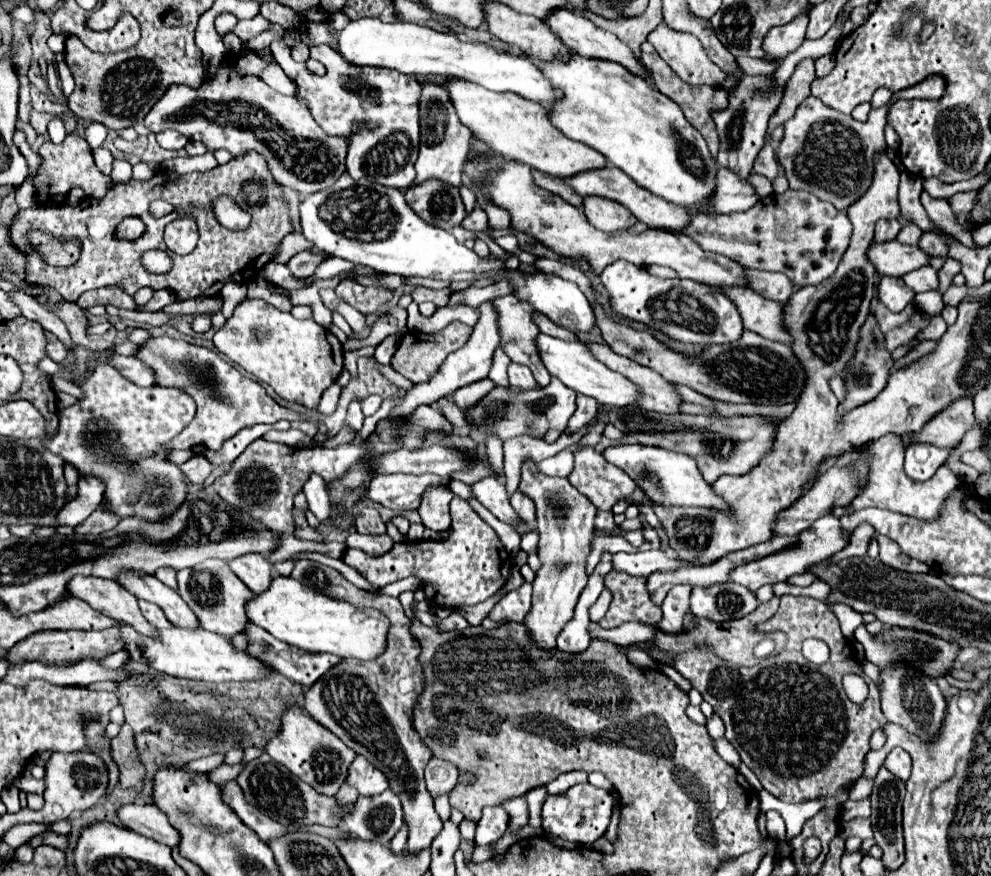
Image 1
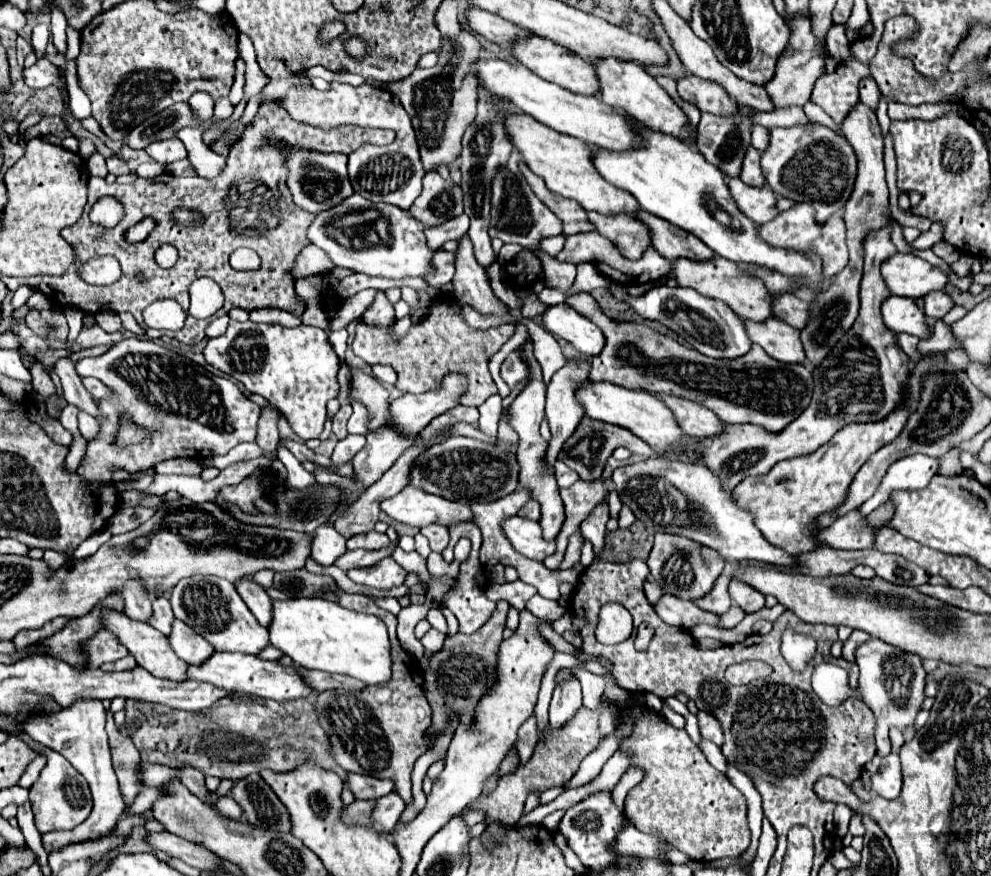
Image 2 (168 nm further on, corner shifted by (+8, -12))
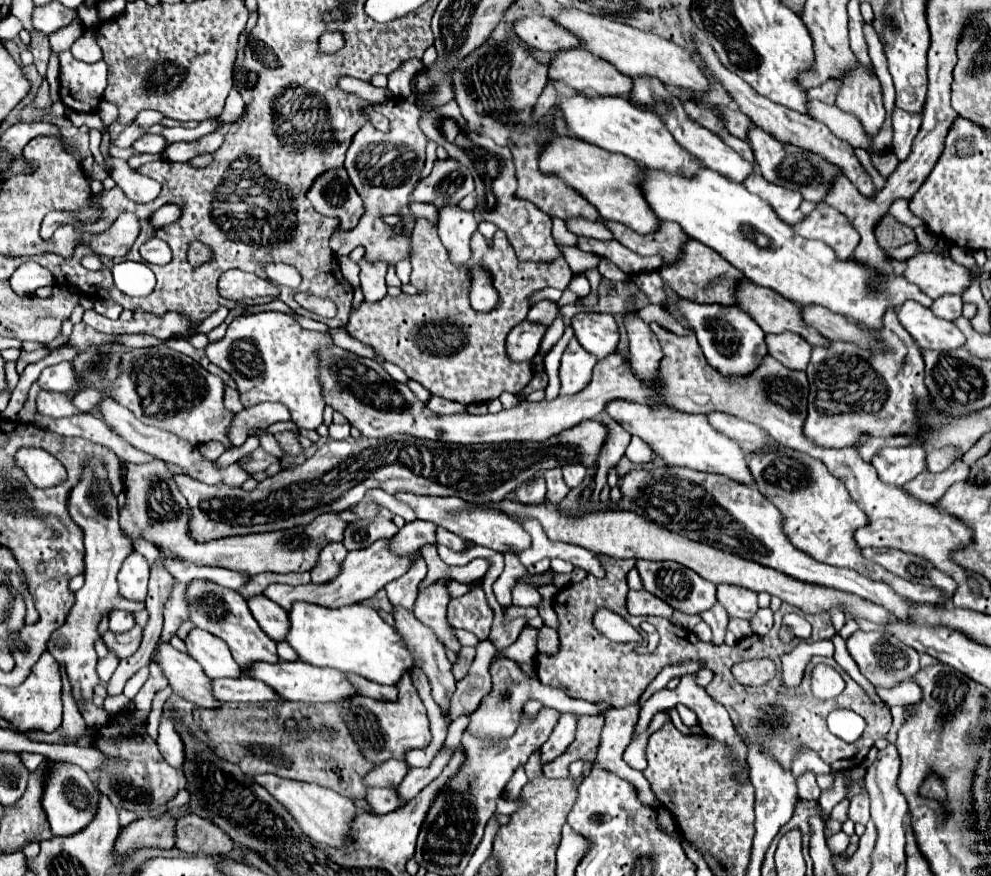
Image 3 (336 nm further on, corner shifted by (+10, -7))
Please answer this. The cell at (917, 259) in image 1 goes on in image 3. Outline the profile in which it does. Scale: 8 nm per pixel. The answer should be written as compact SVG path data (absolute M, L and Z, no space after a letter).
M941 251L917 253L907 259L905 277L915 283L921 291L925 291L931 299L953 293L961 295L971 285L971 271L959 263L955 263L949 255Z

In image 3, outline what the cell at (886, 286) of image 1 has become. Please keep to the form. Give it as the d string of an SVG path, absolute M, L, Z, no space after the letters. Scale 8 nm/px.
M907 301L897 311L897 317L921 349L951 351L965 345L965 335L951 321L935 317L931 309L921 307L919 303Z

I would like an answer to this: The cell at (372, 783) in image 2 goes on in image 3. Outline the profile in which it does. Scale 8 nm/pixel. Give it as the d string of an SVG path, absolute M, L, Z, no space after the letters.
M389 759L381 765L377 765L373 771L369 771L365 775L365 783L369 787L397 787L401 783L401 779L407 775L409 765L405 761L399 759Z

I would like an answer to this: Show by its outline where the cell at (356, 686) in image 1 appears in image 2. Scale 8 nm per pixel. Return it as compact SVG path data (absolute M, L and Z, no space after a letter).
M305 568L295 570L295 572L277 572L273 586L277 586L279 590L287 592L287 596L293 596L293 598L299 598L299 596L315 598L315 592L319 592L319 588L331 588L331 592L335 592L337 602L343 608L375 614L387 626L391 626L391 658L393 658L391 680L387 684L365 686L363 690L349 692L349 696L345 696L343 690L321 692L317 694L317 700L315 700L315 714L319 716L319 726L327 730L327 738L331 740L331 756L333 760L337 760L337 764L343 770L365 772L375 778L389 778L395 784L395 792L405 800L405 804L413 804L411 770L413 770L415 760L423 752L427 752L425 732L431 724L431 708L423 694L421 682L413 680L413 672L409 664L405 662L411 656L401 648L395 636L397 618L391 612L377 608L371 600L359 594L349 594L341 590L331 576L311 574Z

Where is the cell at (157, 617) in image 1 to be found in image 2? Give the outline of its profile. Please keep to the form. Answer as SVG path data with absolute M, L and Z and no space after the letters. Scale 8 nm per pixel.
M129 580L123 588L123 614L127 614L131 620L149 622L151 620L151 596L145 592L143 584L139 580Z

